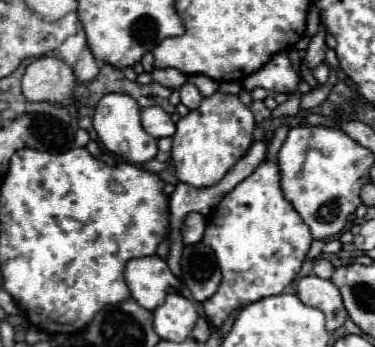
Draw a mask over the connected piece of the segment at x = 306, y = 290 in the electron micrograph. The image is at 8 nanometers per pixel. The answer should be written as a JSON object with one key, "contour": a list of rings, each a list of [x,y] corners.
{"contour":[[[315,274],[301,278],[297,284],[297,298],[325,314],[327,330],[337,330],[347,320],[347,310],[343,308],[339,288],[335,288],[331,280],[323,280]]]}

